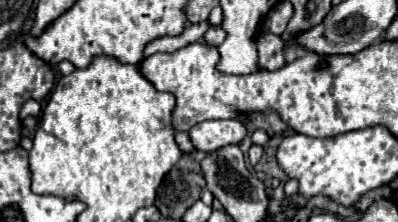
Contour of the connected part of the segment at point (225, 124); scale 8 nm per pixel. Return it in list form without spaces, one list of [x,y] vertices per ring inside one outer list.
[[[228,118],[228,120],[206,120],[200,124],[194,124],[188,132],[190,142],[200,152],[212,152],[226,144],[240,144],[246,136],[246,128],[240,120]]]

